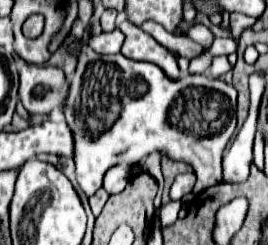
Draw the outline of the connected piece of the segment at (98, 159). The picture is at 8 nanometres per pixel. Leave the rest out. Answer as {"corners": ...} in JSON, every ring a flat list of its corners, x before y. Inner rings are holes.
{"corners":[[88,45,82,47,80,51,80,57,78,57,78,65,76,65,76,71,74,71,74,77,70,81,70,93,68,93,68,107,64,109,66,113,66,123,70,125,70,131,74,133,74,163,76,163,76,179,82,187,82,191,90,197,94,195,96,189,102,187,102,179,104,179,104,173,114,167,114,165,132,165,132,163,138,163,142,161,146,155,150,155,152,151,162,151,164,155,168,155,170,159,176,159,176,161,186,161,194,167,196,171,196,185,192,189,192,193,196,196,202,193,204,189,216,185,218,181,222,181,222,153,224,153,224,147,228,145,228,141,232,139,232,135,236,133,236,89,228,83,224,83,222,79,208,79,206,75,186,75,184,79,178,79,178,81,170,81,160,67,152,65,152,63,142,63,142,61,132,61,132,59,126,59,122,53,118,55,98,55,94,53]]}

